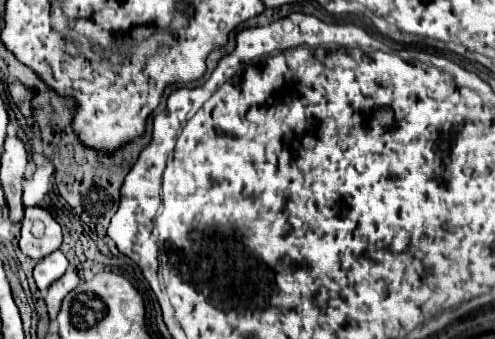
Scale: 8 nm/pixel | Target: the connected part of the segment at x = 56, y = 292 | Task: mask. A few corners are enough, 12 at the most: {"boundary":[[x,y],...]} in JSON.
{"boundary":[[68,269],[44,297],[50,321],[56,319],[62,299],[76,289],[74,269]]}

